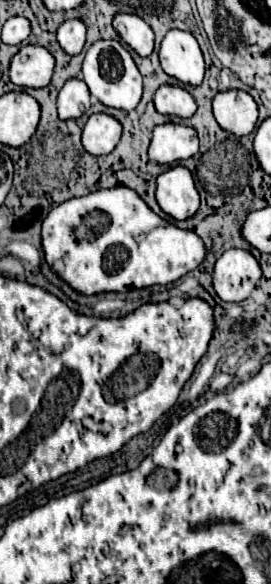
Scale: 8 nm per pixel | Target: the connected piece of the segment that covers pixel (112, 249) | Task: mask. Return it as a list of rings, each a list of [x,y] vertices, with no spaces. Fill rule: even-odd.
[[[126,186],[90,192],[88,196],[70,198],[56,206],[42,224],[42,244],[46,252],[46,262],[52,266],[52,270],[82,294],[126,292],[130,288],[170,284],[190,270],[198,268],[206,258],[206,246],[196,232],[182,230],[172,222],[162,220],[138,196],[136,190]]]

